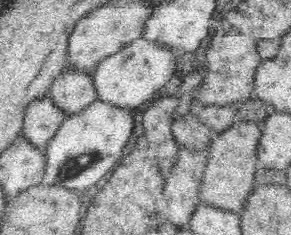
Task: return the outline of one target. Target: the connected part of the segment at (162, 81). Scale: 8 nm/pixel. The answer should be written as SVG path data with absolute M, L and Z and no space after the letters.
M140 37L129 41L121 50L104 58L90 73L97 99L120 109L138 109L171 81L176 71L177 55L158 43Z

